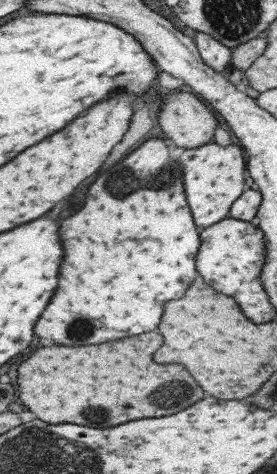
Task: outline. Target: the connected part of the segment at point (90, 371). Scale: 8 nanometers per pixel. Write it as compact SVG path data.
M160 331L150 335L126 337L114 343L100 343L88 347L66 347L66 345L50 345L38 349L26 363L20 367L18 383L20 383L20 399L28 405L30 411L38 415L38 419L58 425L58 423L78 423L86 427L116 427L126 421L158 417L158 415L174 415L204 399L206 393L194 381L190 371L184 365L160 365L152 359L154 351L164 345L164 337Z

